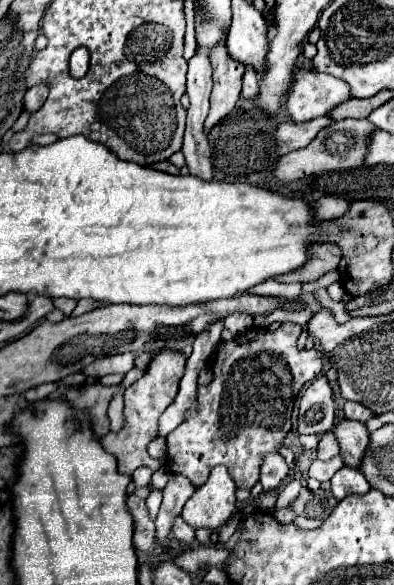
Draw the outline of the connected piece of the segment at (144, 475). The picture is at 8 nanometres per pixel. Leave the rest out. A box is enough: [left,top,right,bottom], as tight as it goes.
[132,466,152,488]

